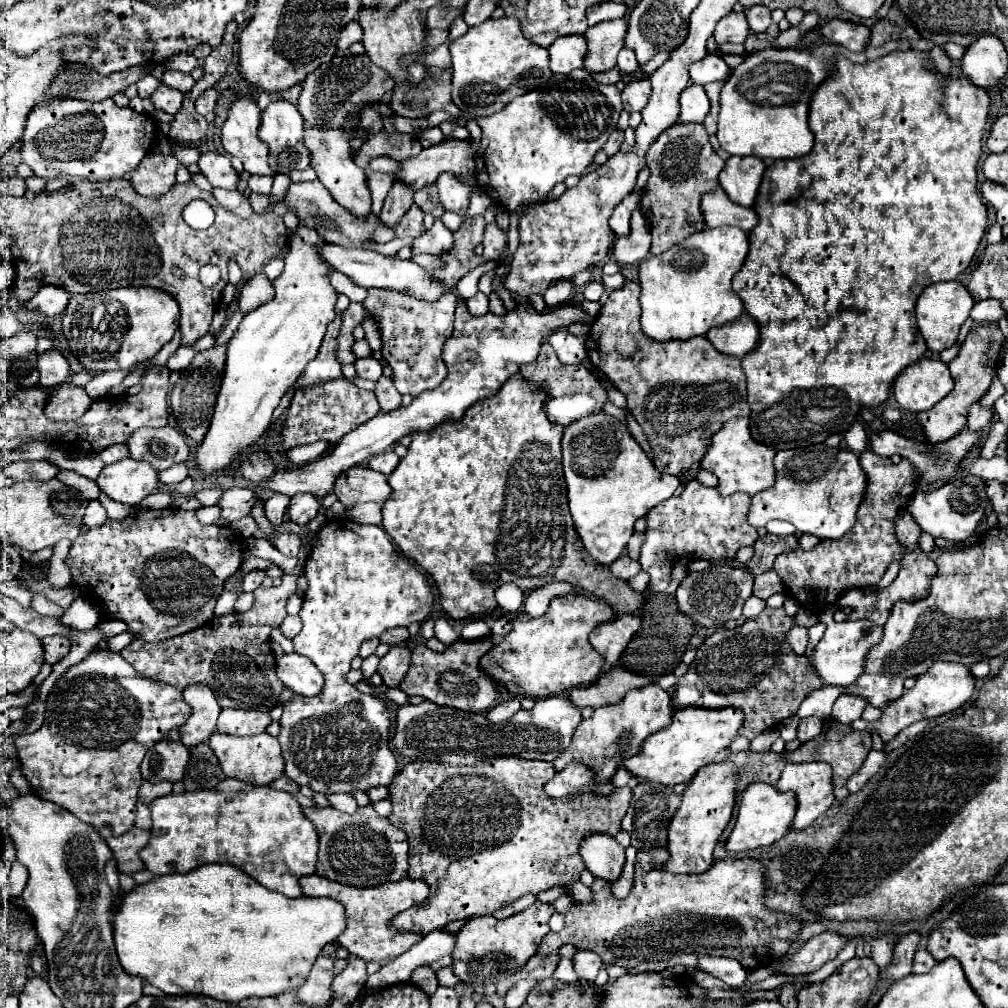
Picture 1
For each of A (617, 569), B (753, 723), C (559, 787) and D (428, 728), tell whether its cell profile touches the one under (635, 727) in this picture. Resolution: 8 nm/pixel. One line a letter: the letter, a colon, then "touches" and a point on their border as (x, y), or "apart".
A: apart
B: touches (671, 703)
C: touches (587, 766)
D: touches (572, 736)

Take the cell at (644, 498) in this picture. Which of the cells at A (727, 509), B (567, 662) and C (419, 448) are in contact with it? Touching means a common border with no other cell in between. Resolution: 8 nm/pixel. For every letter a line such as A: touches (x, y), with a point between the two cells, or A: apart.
A: touches (658, 503)
B: apart
C: touches (569, 509)

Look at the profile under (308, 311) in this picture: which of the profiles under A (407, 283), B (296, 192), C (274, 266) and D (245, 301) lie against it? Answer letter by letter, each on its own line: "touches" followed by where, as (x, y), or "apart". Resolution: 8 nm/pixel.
A: touches (321, 257)
B: touches (315, 230)
C: touches (282, 270)
D: touches (266, 302)

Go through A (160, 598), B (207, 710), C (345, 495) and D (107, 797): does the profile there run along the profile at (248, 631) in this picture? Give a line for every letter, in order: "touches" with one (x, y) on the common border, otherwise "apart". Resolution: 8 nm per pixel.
A: touches (173, 636)
B: touches (210, 689)
C: apart
D: touches (146, 676)

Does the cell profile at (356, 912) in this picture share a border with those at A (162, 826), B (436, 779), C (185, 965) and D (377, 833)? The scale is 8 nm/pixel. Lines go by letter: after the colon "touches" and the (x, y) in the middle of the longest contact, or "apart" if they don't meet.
A: touches (301, 877)
B: touches (411, 907)
C: touches (336, 901)
D: touches (358, 886)

